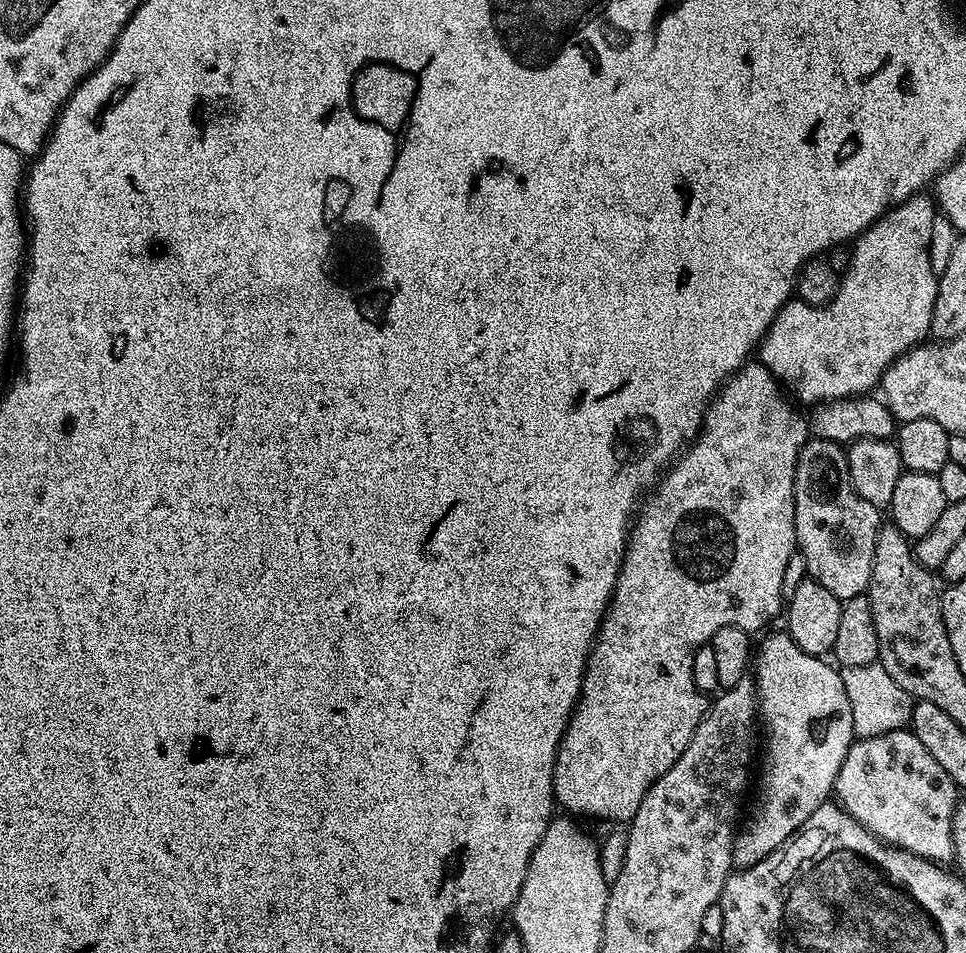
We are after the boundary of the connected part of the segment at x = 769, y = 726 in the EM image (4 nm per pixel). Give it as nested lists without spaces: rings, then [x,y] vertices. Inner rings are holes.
[[[804,655],[804,684],[768,684],[764,696],[758,700],[758,712],[762,717],[762,728],[768,731],[768,749],[764,752],[764,777],[760,780],[760,809],[756,821],[736,837],[732,850],[732,862],[737,869],[753,868],[759,860],[765,860],[778,846],[785,844],[791,836],[833,795],[836,776],[840,773],[848,747],[854,742],[850,698],[846,698],[843,675],[827,659]]]

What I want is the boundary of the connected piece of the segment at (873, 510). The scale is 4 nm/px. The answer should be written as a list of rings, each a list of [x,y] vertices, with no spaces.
[[[809,438],[804,441],[794,478],[796,543],[804,555],[807,575],[842,602],[867,593],[876,534],[882,527],[881,509],[866,502],[852,489],[845,449],[833,440]]]

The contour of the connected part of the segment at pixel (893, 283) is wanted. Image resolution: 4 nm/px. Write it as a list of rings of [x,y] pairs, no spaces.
[[[917,194],[914,196],[911,196],[908,200],[901,200],[899,203],[897,203],[895,206],[888,209],[887,212],[884,213],[883,216],[879,216],[879,218],[872,223],[866,231],[861,232],[859,236],[856,237],[854,243],[851,245],[852,248],[852,265],[849,266],[848,269],[845,270],[845,272],[842,272],[842,275],[839,277],[838,280],[838,287],[836,289],[836,296],[834,299],[831,300],[828,304],[808,304],[805,300],[799,299],[799,298],[792,298],[789,299],[788,303],[784,305],[783,308],[781,308],[780,313],[774,317],[772,320],[772,324],[768,327],[768,331],[765,332],[763,340],[760,341],[758,345],[758,360],[759,363],[764,364],[767,366],[767,368],[776,375],[777,380],[783,382],[789,389],[790,387],[793,388],[794,391],[796,391],[795,399],[799,401],[801,400],[804,404],[812,404],[811,406],[819,405],[821,402],[827,402],[830,400],[846,400],[849,398],[855,398],[861,394],[868,394],[871,393],[873,390],[872,387],[879,385],[881,383],[882,377],[884,375],[884,372],[886,369],[896,361],[897,358],[899,358],[900,355],[903,354],[903,352],[908,352],[912,348],[915,348],[917,344],[921,343],[931,333],[932,330],[932,315],[934,314],[934,302],[936,301],[936,282],[938,279],[938,272],[937,269],[932,269],[932,256],[930,253],[928,253],[928,247],[932,244],[932,223],[935,222],[937,216],[938,220],[938,208],[937,205],[934,203],[933,197],[928,194]]]

